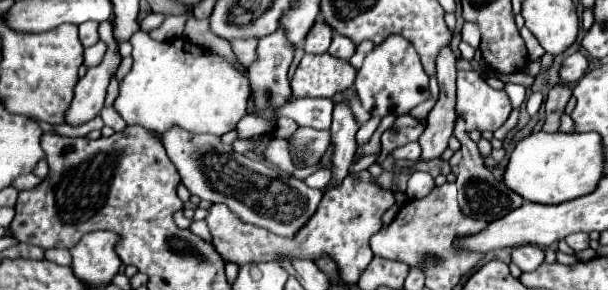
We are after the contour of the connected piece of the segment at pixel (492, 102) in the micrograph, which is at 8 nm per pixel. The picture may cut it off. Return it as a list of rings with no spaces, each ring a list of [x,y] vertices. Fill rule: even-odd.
[[[459,71],[455,113],[467,123],[469,131],[495,131],[509,117],[511,103],[505,91],[489,87],[477,71]]]

